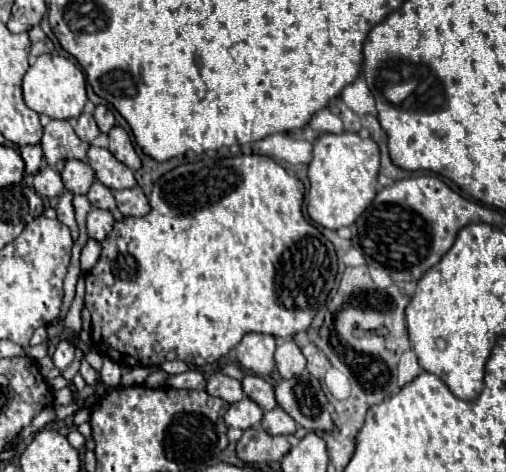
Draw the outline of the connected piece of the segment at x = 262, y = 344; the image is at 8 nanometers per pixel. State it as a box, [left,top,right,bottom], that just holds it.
[237,334,275,376]

